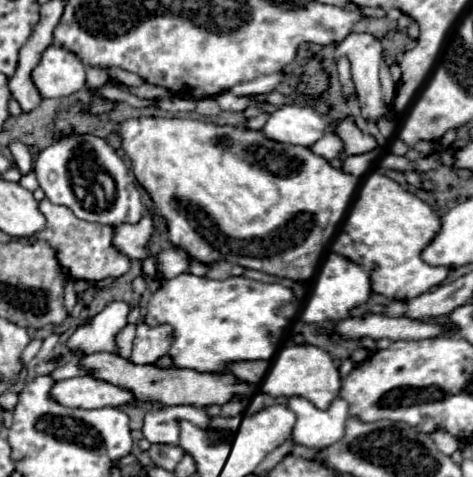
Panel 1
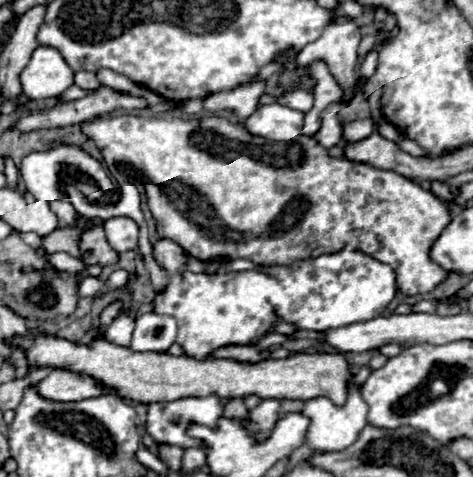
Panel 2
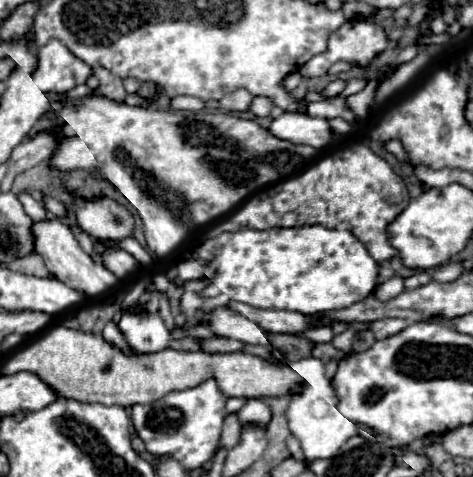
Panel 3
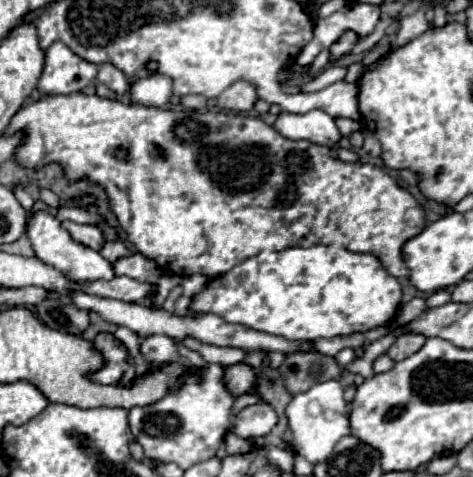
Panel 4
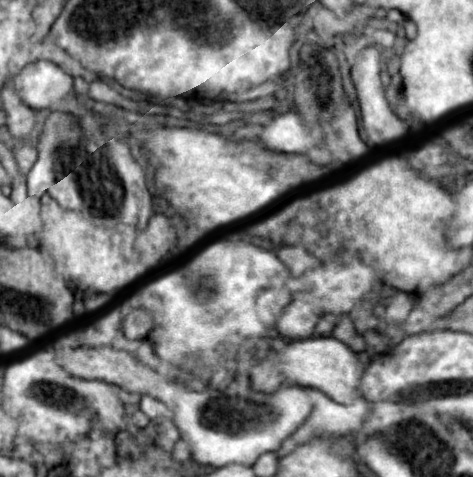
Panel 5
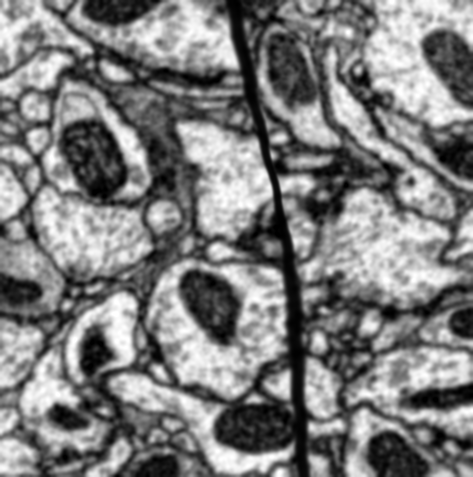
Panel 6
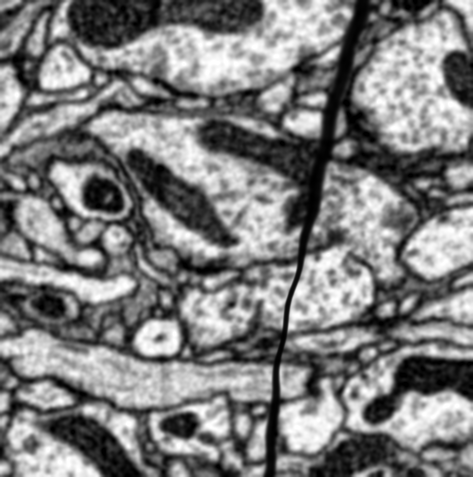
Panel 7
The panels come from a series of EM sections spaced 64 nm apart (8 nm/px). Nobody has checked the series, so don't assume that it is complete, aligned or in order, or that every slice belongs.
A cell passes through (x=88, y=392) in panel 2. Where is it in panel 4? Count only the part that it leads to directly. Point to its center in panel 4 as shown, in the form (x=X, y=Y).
(x=15, y=403)

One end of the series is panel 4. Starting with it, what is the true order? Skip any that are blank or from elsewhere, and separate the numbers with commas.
4, 3, 7, 2, 1, 5, 6

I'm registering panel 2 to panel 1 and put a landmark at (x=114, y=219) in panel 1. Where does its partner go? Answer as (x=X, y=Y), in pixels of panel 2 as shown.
(x=116, y=211)

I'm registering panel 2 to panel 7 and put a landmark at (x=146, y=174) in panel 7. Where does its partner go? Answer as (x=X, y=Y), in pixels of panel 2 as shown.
(x=128, y=177)

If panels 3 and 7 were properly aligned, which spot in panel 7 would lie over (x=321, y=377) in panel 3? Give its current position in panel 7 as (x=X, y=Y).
(x=328, y=395)

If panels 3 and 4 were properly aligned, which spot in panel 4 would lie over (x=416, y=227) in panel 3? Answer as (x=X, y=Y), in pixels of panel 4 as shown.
(x=436, y=249)

